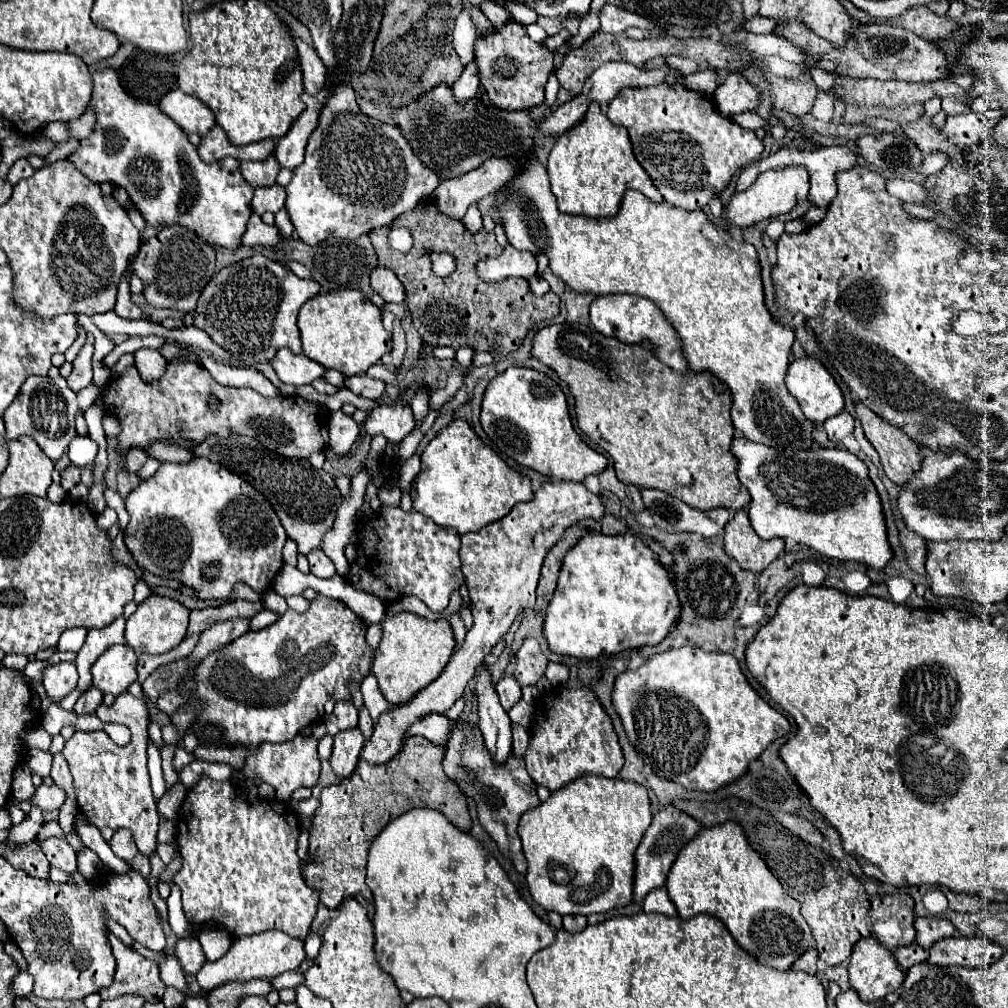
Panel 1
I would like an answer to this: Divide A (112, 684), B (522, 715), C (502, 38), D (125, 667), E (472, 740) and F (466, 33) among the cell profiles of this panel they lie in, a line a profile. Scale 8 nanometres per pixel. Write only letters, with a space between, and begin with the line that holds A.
A D
B
C
E
F

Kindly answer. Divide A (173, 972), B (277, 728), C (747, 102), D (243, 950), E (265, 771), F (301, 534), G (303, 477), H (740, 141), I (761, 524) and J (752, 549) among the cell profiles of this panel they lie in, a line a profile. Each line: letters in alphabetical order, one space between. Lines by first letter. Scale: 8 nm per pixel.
A
B
C
D
E
F G
H
I
J

